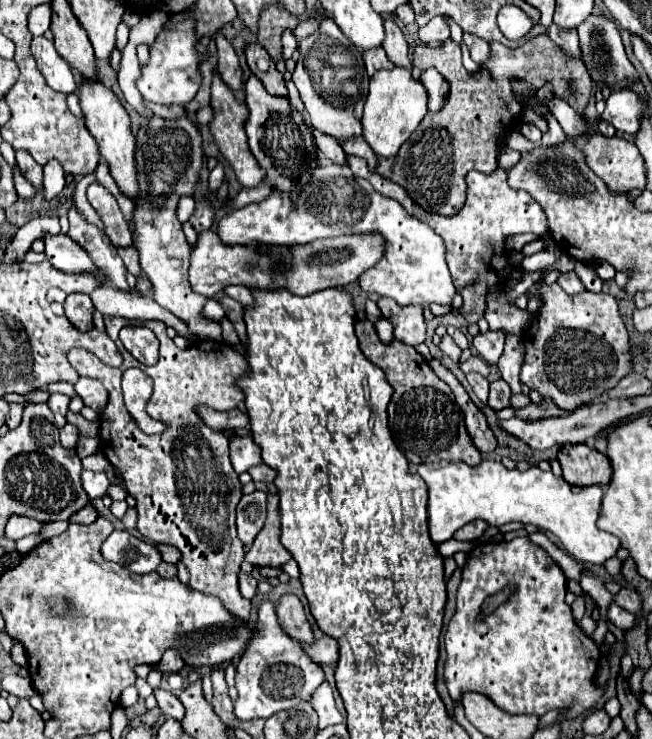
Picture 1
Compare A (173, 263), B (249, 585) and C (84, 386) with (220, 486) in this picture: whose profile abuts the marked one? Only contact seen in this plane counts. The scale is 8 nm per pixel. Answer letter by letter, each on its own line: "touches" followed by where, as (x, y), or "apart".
A: touches (212, 339)
B: touches (239, 589)
C: touches (101, 384)

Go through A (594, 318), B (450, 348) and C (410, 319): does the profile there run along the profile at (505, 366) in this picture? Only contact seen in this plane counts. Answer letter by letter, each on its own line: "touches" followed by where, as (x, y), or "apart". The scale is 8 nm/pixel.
A: touches (522, 359)
B: apart
C: apart

